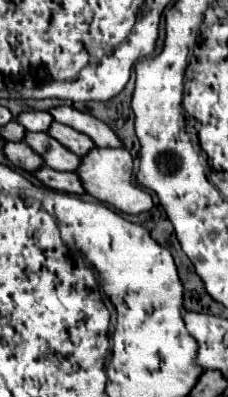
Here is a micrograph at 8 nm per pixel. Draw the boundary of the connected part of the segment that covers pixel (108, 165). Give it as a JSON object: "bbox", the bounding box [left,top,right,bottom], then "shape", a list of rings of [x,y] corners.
{"bbox":[76,148,152,214],"shape":[[[92,148],[92,152],[80,158],[80,168],[76,168],[86,194],[92,198],[114,206],[124,214],[140,214],[152,208],[152,196],[138,188],[132,178],[132,156],[126,148]]]}

